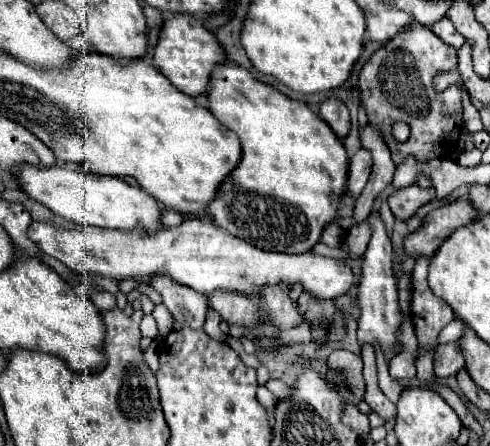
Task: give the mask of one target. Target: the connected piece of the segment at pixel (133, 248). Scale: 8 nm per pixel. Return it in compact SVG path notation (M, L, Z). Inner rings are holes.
M188 219L178 227L164 227L158 233L104 231L98 227L62 231L48 223L32 223L28 239L42 253L62 261L70 271L80 275L134 279L168 273L174 281L180 281L182 285L188 285L204 295L212 293L214 289L226 289L254 297L260 285L274 285L280 281L294 285L300 281L312 295L334 299L342 293L348 293L354 283L352 269L338 259L318 257L312 253L286 255L260 251L250 243L230 235L228 231L212 225L208 219Z

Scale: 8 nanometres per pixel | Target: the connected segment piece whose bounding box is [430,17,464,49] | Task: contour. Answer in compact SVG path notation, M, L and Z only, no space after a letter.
M442 17L440 21L436 21L430 29L432 29L444 43L454 45L456 49L460 49L460 47L464 45L464 37L456 31L456 27L452 25L452 21L448 21L448 17Z

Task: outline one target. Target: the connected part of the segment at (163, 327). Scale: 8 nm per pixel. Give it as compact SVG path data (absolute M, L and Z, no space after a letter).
M156 305L154 311L152 311L152 317L156 319L158 323L158 337L156 341L164 341L166 335L172 331L172 315L168 313L168 309L164 309L164 305Z

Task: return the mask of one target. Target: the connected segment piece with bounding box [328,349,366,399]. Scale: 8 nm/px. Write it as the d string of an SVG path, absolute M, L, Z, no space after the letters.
M334 351L330 357L328 357L328 367L330 369L344 369L346 371L346 377L348 377L348 385L352 389L352 393L360 399L364 399L364 393L366 393L366 387L364 387L364 377L362 377L362 359L350 351Z

